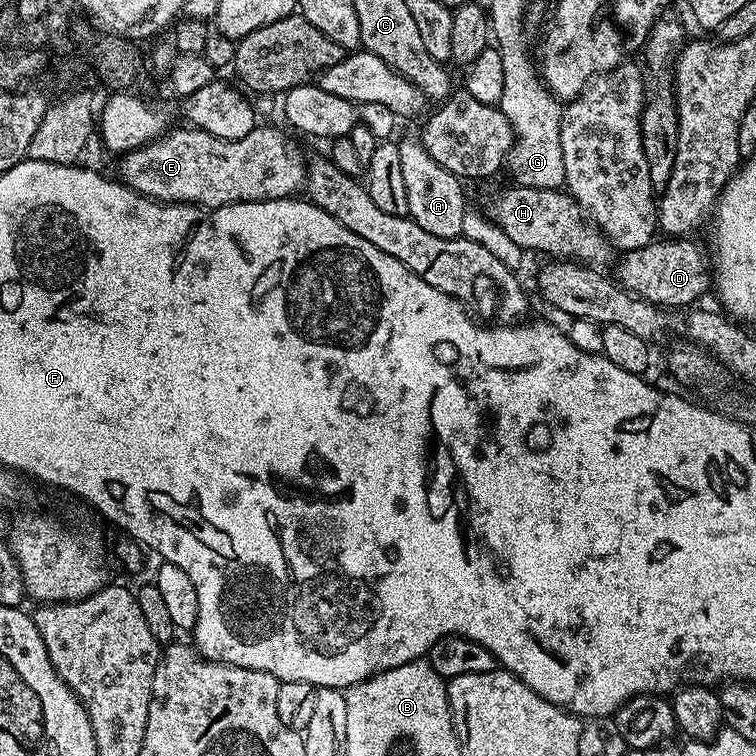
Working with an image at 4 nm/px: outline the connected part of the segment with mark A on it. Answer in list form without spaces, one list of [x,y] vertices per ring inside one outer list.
[[[415,139],[399,141],[402,154],[402,179],[406,182],[406,198],[408,199],[408,216],[415,224],[422,226],[426,234],[434,234],[438,238],[463,237],[464,232],[464,188],[461,177],[444,169],[427,153],[420,142]]]

